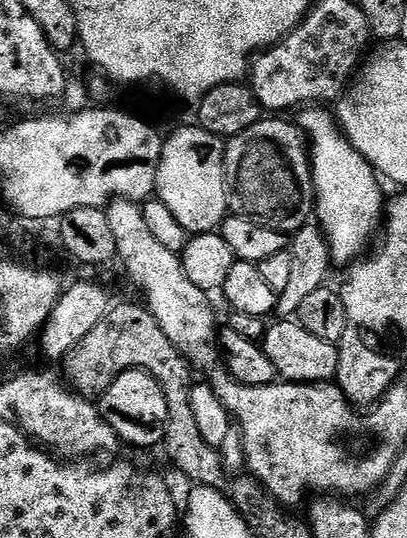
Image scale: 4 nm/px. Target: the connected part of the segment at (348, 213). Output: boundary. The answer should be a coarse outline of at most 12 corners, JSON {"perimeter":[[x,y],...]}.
{"perimeter":[[317,104],[296,115],[316,221],[345,268],[382,229],[372,164]]}

